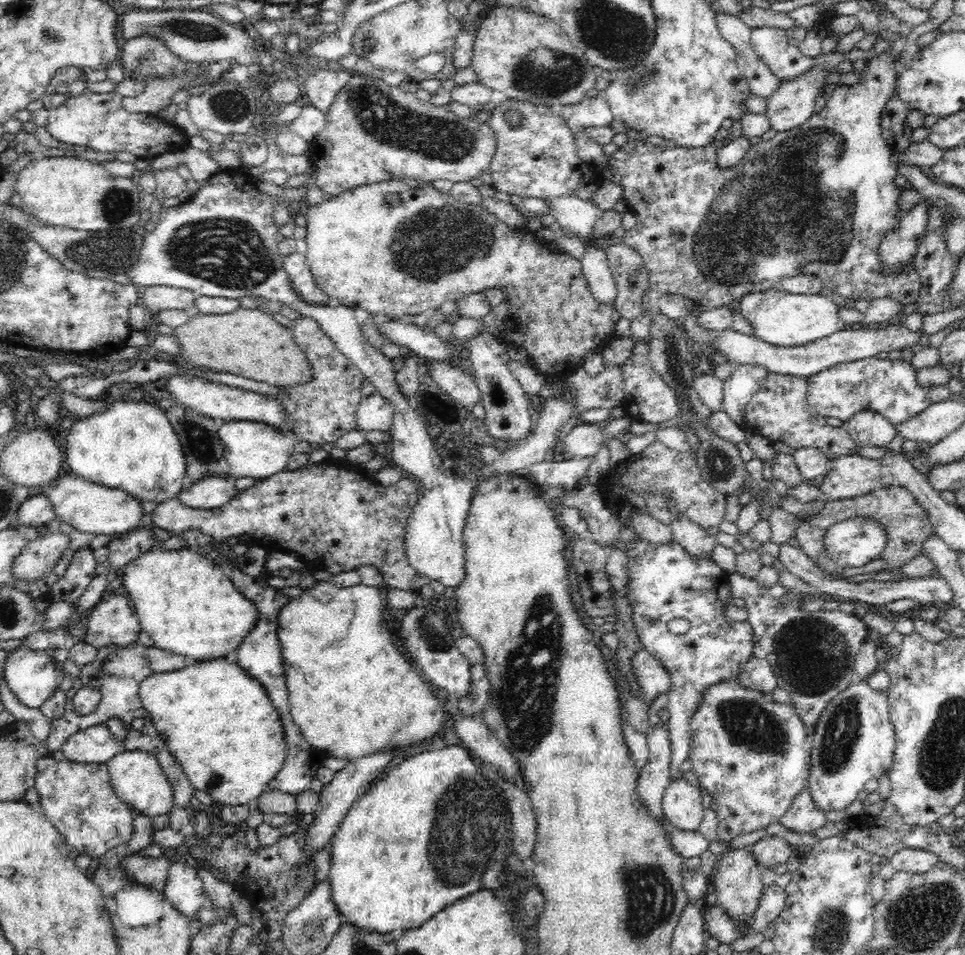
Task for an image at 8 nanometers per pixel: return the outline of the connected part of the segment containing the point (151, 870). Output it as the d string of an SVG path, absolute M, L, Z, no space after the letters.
M133 853L124 856L120 865L124 867L124 873L134 878L137 883L162 893L168 878L170 862L170 858L166 856L156 858Z

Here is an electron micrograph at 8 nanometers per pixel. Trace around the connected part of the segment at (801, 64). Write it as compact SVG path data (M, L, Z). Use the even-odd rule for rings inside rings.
M751 28L750 45L752 45L752 49L756 51L756 55L760 57L760 60L768 65L768 69L772 71L772 74L780 79L780 82L792 80L796 76L806 72L806 70L810 70L810 68L830 68L834 70L836 64L842 61L849 60L854 62L858 59L865 59L868 62L872 57L876 56L872 51L860 50L856 47L850 50L850 52L846 52L846 54L840 54L840 52L836 50L829 53L821 52L816 57L804 56L798 48L792 47L786 35L786 31L786 29L782 28Z

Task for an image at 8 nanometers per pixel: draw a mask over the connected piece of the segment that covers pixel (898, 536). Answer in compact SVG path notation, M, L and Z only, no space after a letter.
M900 485L879 486L864 496L827 501L825 507L814 518L802 520L800 526L796 528L795 536L799 542L800 551L808 555L825 572L837 575L839 569L836 568L834 561L830 559L826 549L824 549L823 534L828 532L828 528L832 524L842 522L842 520L850 520L850 518L872 518L877 520L884 527L887 536L884 550L872 562L864 564L858 570L853 571L855 575L878 571L892 572L894 568L904 566L911 558L918 556L922 552L924 540L928 540L928 536L935 534L930 515L914 499L912 493L908 492L908 489Z

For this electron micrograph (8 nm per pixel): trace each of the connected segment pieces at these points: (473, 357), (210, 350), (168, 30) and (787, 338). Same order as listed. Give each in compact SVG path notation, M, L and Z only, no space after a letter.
M482 332L466 341L464 351L465 361L474 370L474 379L481 392L481 404L486 412L486 426L488 433L500 442L522 441L532 432L530 410L531 400L522 389L521 384L512 376L509 370L510 357L506 351L506 344L490 332Z
M238 308L229 314L196 314L184 326L174 329L173 336L180 345L180 358L191 367L232 372L232 374L264 381L278 387L308 383L312 365L304 351L292 339L288 328L273 318L273 308Z
M132 9L122 15L120 20L122 40L151 36L161 40L168 50L180 57L182 62L213 63L221 60L232 60L234 64L266 66L275 61L268 53L256 51L253 46L253 32L242 25L232 25L209 9L166 9L146 10Z
M768 289L744 296L735 306L738 313L752 325L756 339L778 347L804 346L846 329L840 319L838 306L828 298L826 292L794 295Z

